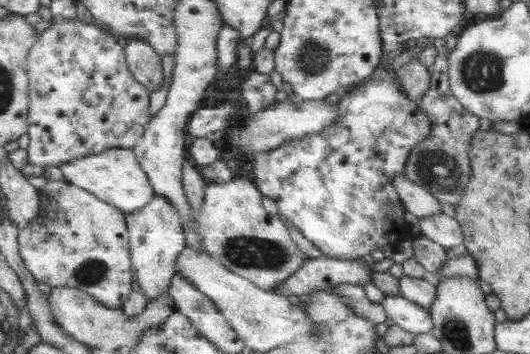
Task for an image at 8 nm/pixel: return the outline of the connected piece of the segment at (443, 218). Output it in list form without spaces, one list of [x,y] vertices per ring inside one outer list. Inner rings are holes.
[[[437,214],[419,221],[421,234],[443,245],[446,249],[464,244],[464,232],[461,224],[449,214]]]

